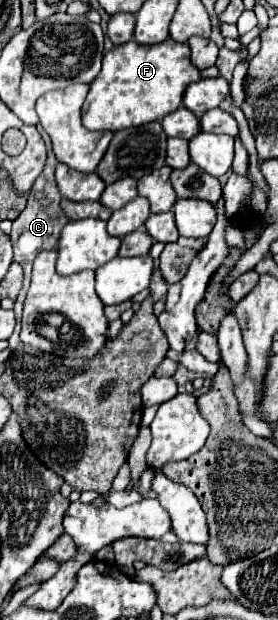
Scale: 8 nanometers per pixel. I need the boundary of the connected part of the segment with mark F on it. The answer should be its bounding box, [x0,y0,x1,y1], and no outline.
[83,39,201,131]

